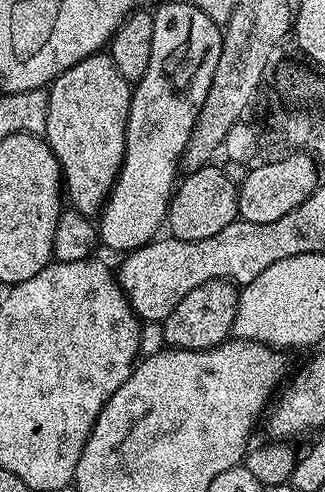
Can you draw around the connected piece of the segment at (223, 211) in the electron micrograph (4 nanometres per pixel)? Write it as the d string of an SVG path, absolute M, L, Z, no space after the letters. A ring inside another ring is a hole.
M212 163L192 169L176 184L171 195L171 206L167 208L166 228L170 236L182 241L210 239L217 231L225 231L229 223L239 217L239 191L236 182L229 179L226 168Z

